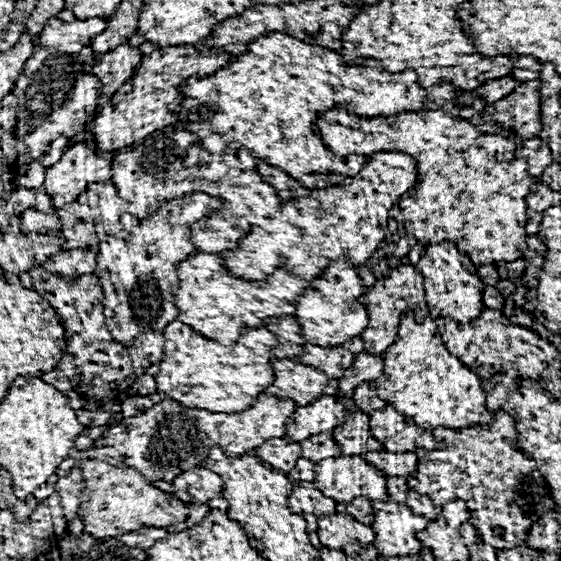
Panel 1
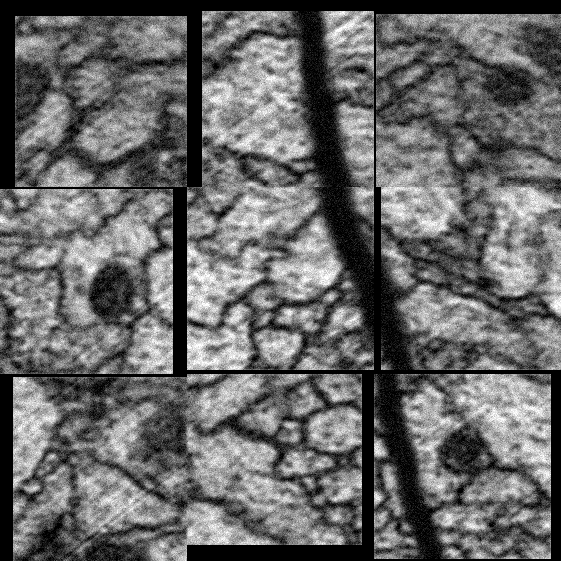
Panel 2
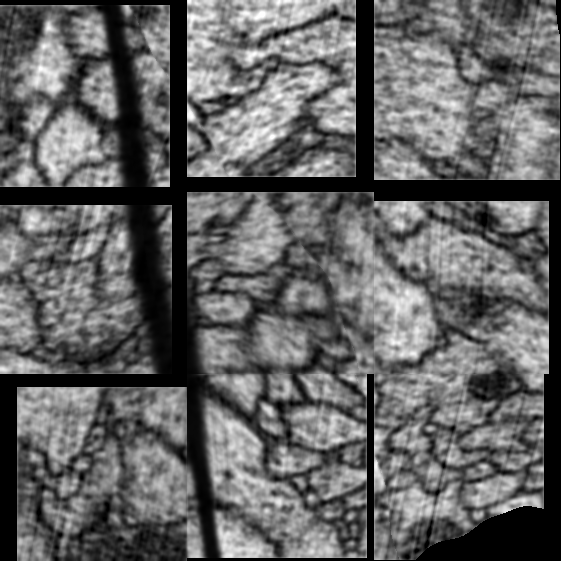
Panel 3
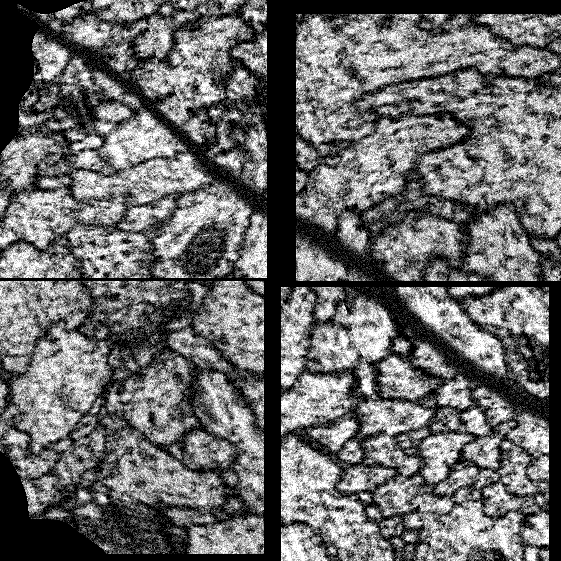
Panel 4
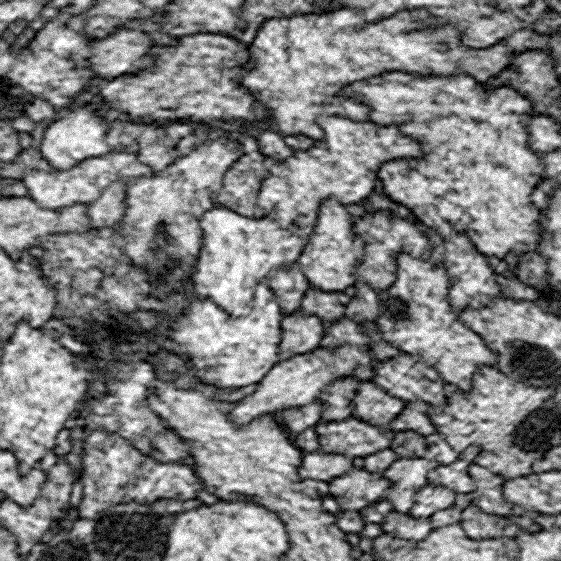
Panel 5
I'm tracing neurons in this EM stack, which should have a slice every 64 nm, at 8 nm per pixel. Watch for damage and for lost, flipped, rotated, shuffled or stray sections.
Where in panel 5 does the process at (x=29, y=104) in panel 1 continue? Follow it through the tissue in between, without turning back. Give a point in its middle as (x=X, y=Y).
(x=40, y=53)

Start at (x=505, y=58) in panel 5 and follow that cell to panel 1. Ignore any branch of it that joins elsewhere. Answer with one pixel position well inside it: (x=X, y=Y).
(x=267, y=100)

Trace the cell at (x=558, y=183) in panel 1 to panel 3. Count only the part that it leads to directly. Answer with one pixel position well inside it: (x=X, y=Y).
(x=527, y=84)

